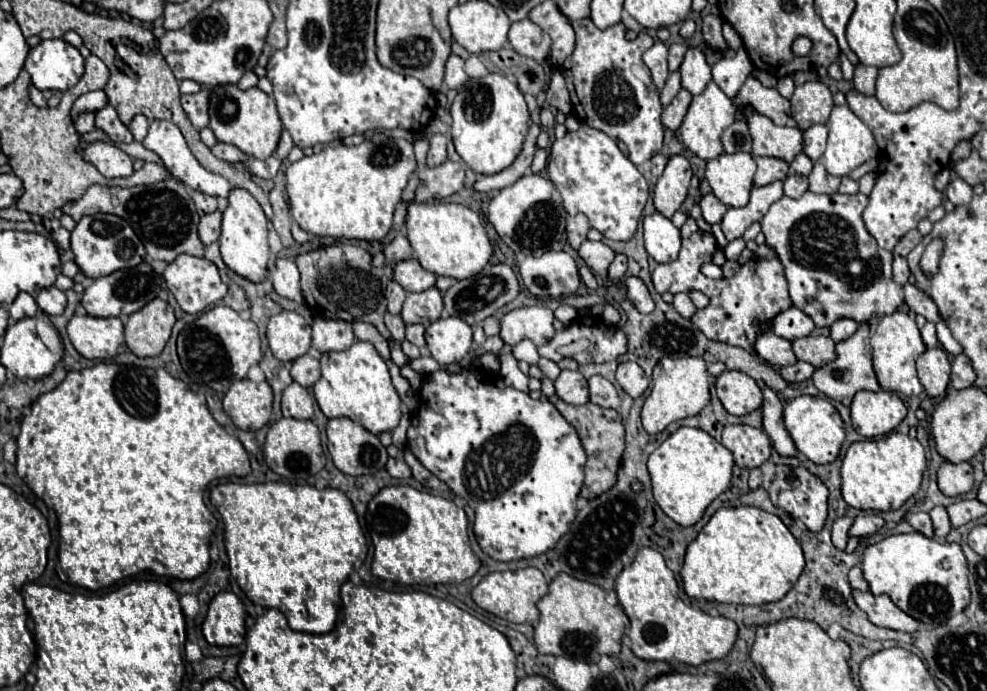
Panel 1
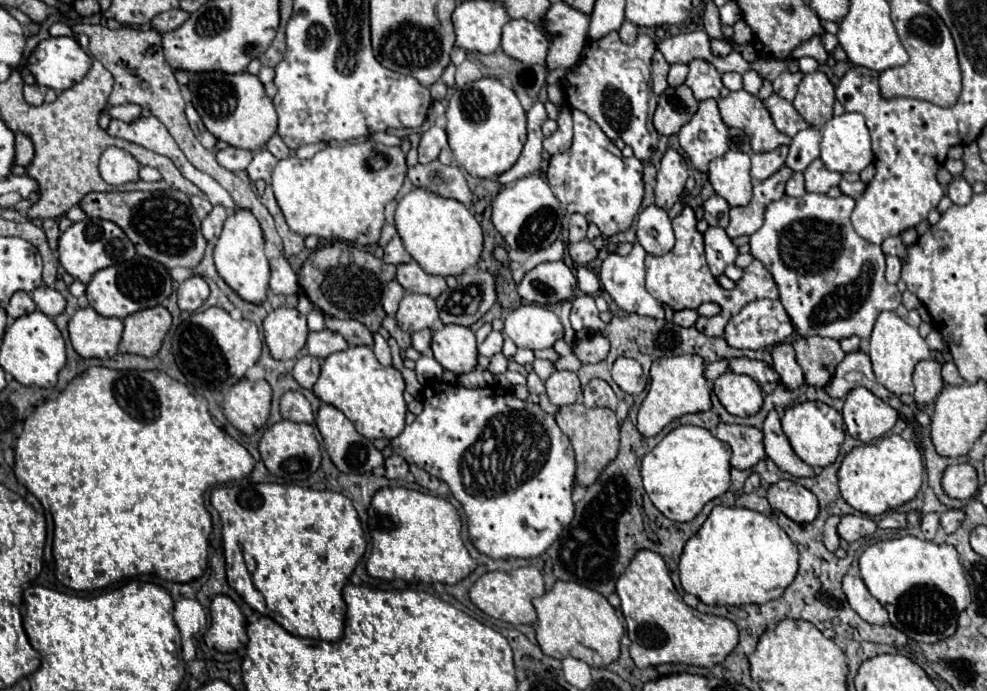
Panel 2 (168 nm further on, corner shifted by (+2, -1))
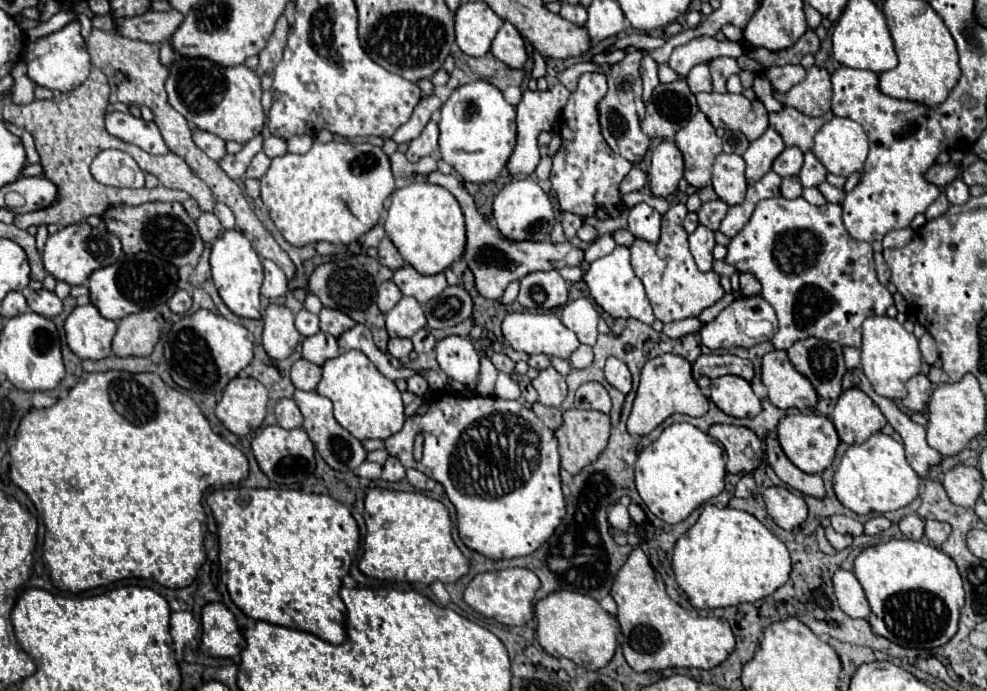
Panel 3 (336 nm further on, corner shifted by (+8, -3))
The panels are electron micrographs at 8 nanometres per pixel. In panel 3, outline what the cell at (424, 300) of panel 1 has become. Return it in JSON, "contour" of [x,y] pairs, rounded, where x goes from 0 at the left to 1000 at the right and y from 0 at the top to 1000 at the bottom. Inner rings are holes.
{"contour":[[[407,430],[403,441],[391,453],[391,476],[395,488],[417,488],[428,473],[432,473],[432,456],[419,430]]]}

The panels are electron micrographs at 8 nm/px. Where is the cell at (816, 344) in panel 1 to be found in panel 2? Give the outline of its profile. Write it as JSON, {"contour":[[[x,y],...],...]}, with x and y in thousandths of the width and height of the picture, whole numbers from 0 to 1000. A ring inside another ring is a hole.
{"contour":[[[815,488],[804,496],[806,522],[811,525],[817,554],[823,560],[837,560],[845,534],[855,520],[855,508],[847,491],[841,488]]]}

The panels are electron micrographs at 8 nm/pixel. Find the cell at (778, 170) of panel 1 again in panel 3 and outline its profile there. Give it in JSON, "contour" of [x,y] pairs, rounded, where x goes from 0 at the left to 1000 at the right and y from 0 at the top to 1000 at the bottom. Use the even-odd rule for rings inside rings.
{"contour":[[[778,187],[772,198],[762,204],[758,219],[752,224],[756,233],[756,259],[758,262],[772,259],[780,247],[784,230],[794,219],[794,213],[796,210],[792,198],[784,187]]]}

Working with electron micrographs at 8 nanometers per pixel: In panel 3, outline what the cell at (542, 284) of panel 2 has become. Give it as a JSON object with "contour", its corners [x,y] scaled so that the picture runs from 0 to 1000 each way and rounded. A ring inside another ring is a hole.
{"contour":[[[563,389],[541,392],[529,401],[525,438],[533,447],[555,450],[567,444],[575,436],[575,410],[567,401]]]}

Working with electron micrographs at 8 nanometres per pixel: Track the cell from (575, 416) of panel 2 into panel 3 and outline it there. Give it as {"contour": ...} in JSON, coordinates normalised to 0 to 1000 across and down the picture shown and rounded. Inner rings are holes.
{"contour":[[[573,592],[569,603],[571,603],[569,615],[561,624],[567,641],[569,676],[578,687],[586,687],[594,673],[602,670],[608,661],[608,656],[614,650],[618,632],[618,603],[606,595],[588,595],[588,592]]]}

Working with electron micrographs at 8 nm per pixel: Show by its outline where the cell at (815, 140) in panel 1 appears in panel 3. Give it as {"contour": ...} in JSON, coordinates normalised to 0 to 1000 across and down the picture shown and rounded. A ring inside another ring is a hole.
{"contour":[[[806,210],[804,213],[796,213],[784,233],[782,239],[782,247],[788,250],[790,256],[802,256],[802,253],[809,253],[811,245],[813,245],[813,236],[815,236],[815,221],[813,216],[809,216]]]}

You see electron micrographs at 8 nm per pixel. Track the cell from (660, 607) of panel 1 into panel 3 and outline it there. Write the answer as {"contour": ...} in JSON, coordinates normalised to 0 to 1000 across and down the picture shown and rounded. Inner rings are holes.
{"contour":[[[642,795],[620,844],[620,864],[626,873],[626,902],[630,907],[630,942],[636,962],[650,971],[695,967],[720,970],[727,965],[744,939],[744,919],[736,896],[701,893],[683,873],[669,832],[661,823],[650,795]]]}

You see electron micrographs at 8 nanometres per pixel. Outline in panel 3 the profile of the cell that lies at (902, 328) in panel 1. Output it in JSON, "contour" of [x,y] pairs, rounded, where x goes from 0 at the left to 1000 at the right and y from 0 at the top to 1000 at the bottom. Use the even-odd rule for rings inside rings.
{"contour":[[[900,456],[879,459],[873,470],[873,534],[879,551],[883,554],[890,572],[896,572],[904,580],[912,580],[918,575],[916,554],[932,540],[934,514],[930,505],[930,491],[920,482],[908,462]]]}

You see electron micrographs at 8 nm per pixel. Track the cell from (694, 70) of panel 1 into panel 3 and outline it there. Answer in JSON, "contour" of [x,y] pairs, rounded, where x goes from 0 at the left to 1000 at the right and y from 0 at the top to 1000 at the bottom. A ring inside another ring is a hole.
{"contour":[[[703,94],[703,100],[695,111],[695,120],[703,137],[705,135],[719,135],[721,132],[721,114],[719,114],[717,94]]]}

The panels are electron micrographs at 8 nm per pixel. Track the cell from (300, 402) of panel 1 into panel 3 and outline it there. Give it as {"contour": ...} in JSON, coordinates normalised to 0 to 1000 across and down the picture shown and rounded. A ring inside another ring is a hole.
{"contour":[[[284,577],[280,583],[280,606],[282,606],[282,615],[288,621],[306,618],[306,598],[298,577]]]}

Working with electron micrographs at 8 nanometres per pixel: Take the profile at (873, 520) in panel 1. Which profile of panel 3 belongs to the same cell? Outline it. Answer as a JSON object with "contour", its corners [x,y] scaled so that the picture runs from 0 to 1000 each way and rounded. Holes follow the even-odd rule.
{"contour":[[[843,745],[843,763],[849,768],[849,771],[859,771],[863,777],[867,774],[873,774],[875,771],[875,760],[863,748],[857,748],[857,745]]]}

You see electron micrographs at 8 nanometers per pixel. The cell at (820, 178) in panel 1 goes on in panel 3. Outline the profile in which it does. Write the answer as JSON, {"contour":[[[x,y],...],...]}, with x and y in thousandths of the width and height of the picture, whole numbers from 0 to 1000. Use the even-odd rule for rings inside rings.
{"contour":[[[823,219],[815,221],[815,239],[811,245],[811,262],[813,271],[829,271],[831,265],[837,262],[837,245],[835,239],[825,227]]]}

